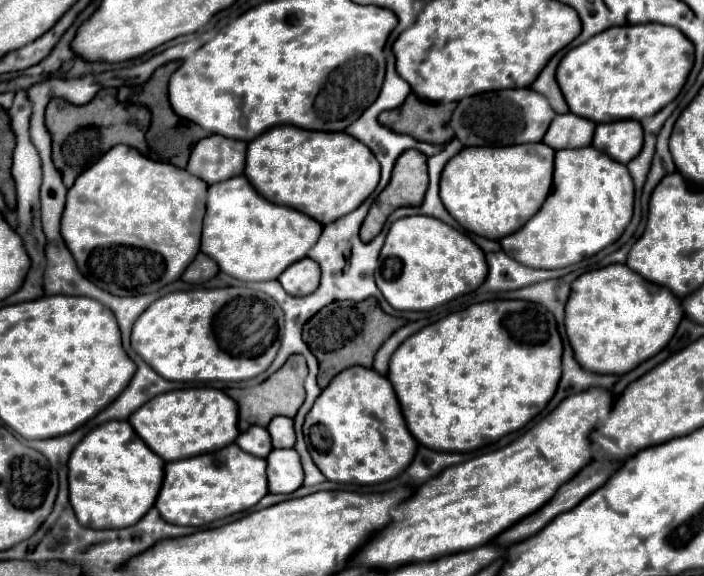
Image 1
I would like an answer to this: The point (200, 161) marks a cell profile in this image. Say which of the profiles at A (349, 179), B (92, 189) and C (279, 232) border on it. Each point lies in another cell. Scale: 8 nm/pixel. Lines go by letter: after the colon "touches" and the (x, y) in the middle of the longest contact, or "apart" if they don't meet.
A: touches (245, 158)
B: touches (197, 176)
C: touches (226, 179)

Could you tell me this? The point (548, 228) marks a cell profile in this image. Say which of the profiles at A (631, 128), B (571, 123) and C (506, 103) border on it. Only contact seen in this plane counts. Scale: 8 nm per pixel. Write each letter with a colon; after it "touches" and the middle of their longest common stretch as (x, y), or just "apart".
A: touches (608, 155)
B: touches (573, 148)
C: apart

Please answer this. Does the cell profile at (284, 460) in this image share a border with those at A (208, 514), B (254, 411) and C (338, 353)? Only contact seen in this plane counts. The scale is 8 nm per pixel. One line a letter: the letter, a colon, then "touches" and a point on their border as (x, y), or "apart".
A: touches (266, 475)
B: apart
C: apart

